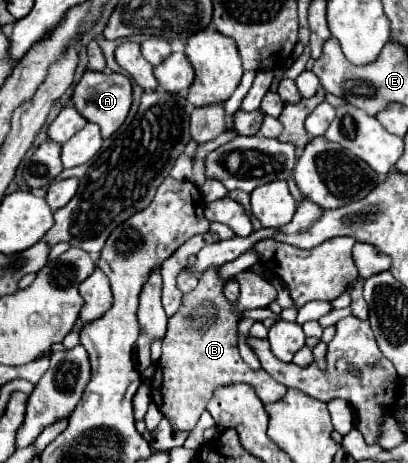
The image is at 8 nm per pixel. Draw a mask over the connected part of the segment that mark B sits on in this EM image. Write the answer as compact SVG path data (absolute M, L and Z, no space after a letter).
M207 269L201 275L199 285L191 293L183 295L179 311L169 319L167 333L163 337L163 355L151 381L151 395L159 411L175 425L177 431L191 431L197 425L217 387L247 383L255 389L263 403L273 403L287 391L287 387L277 383L269 373L249 369L237 351L237 339L233 339L233 329L237 329L239 323L235 313L243 309L269 307L269 303L277 299L277 291L267 279L253 271L241 271L235 279L239 281L241 297L237 303L229 303L221 291L225 281L217 275L217 269Z

